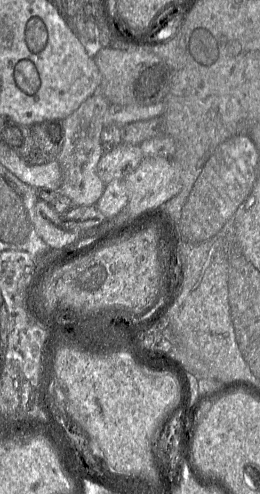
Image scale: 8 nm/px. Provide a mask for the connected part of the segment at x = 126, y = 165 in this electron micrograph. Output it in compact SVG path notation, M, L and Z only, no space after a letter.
M121 142L111 151L104 152L96 166L97 175L108 184L114 179L124 179L143 159L139 145Z

